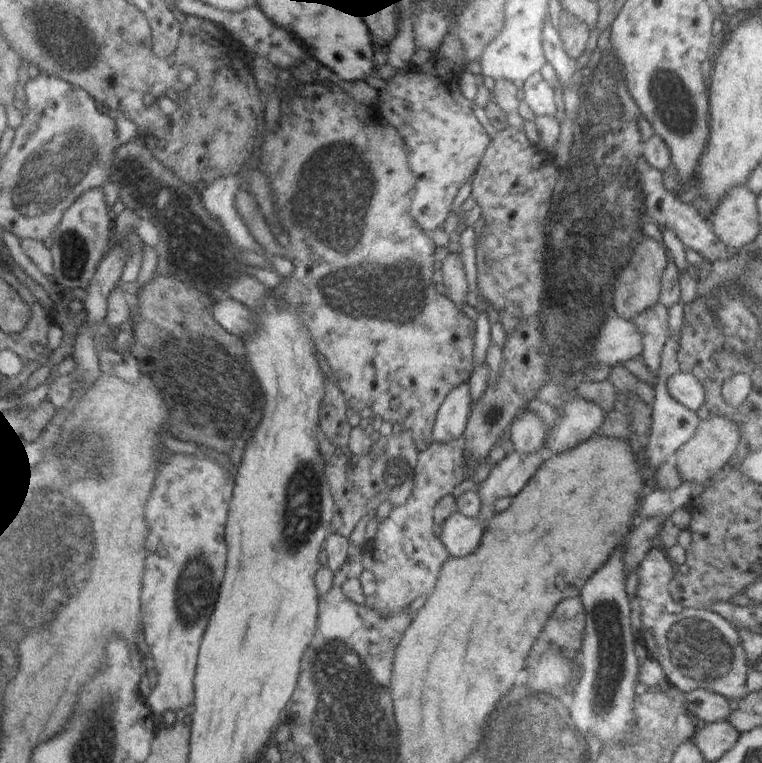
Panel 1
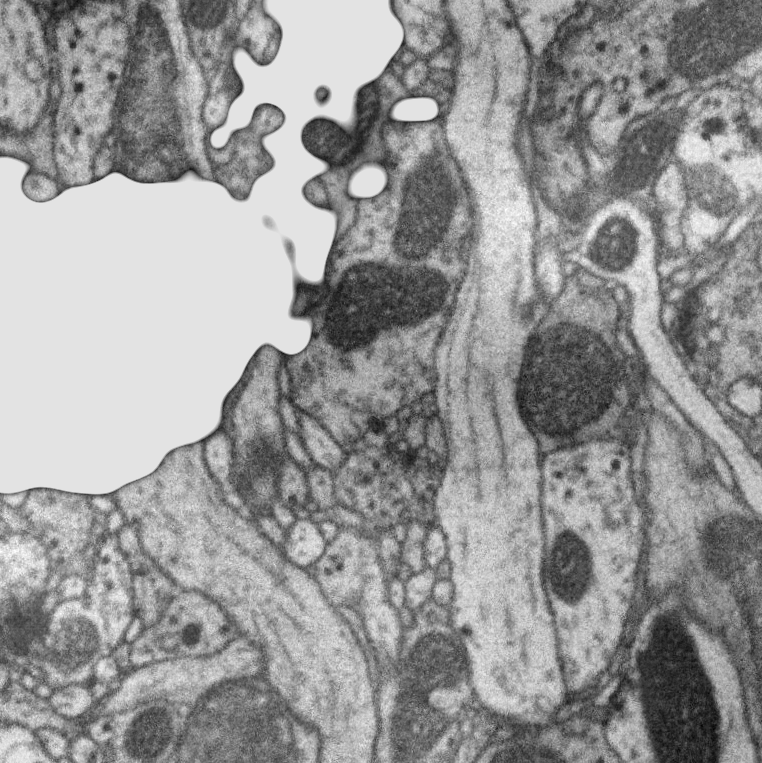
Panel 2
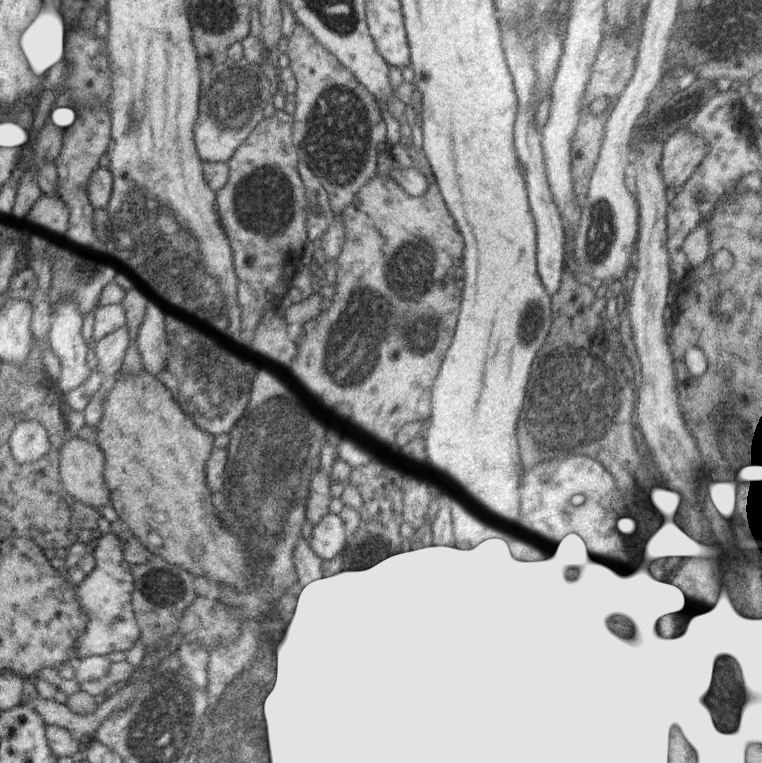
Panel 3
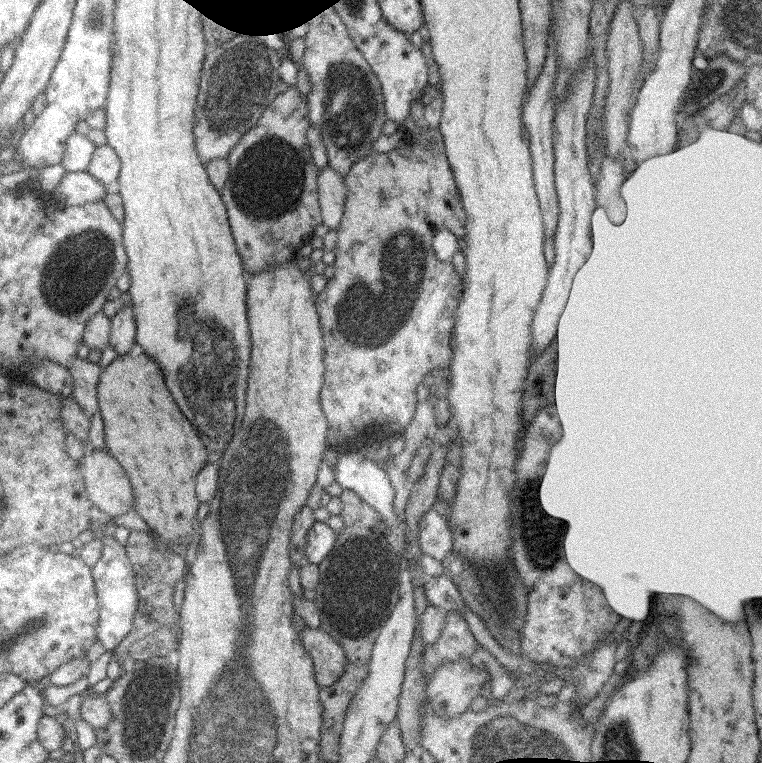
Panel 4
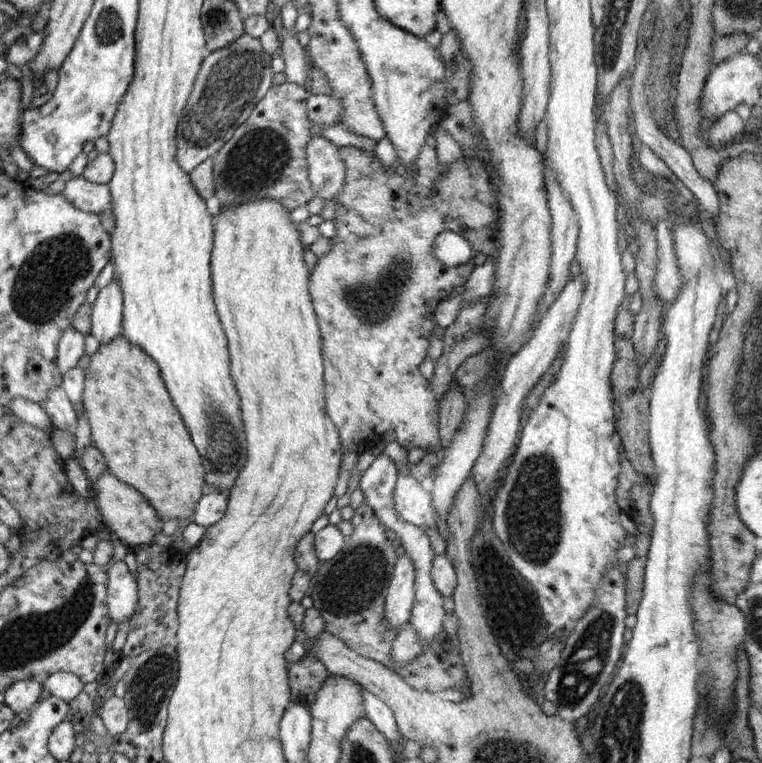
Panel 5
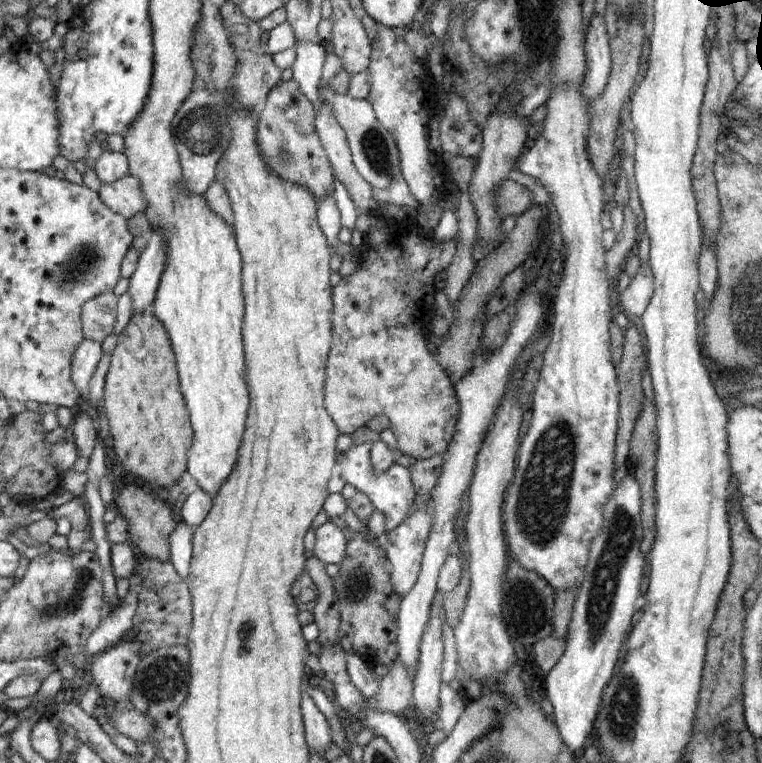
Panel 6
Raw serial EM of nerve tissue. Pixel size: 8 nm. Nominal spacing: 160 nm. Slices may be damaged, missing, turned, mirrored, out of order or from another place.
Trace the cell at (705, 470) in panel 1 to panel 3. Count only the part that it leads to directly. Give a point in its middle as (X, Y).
(83, 469)

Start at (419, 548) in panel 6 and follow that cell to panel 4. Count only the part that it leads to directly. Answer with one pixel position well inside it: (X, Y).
(375, 707)

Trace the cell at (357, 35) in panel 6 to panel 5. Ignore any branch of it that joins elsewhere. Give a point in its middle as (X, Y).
(333, 50)

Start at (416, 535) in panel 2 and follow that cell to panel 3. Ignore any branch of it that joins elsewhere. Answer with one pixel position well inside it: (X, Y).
(418, 501)

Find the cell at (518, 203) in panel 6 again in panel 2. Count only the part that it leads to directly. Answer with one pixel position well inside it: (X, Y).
(368, 349)

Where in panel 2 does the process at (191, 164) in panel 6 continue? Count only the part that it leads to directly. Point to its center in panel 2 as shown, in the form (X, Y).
(234, 84)

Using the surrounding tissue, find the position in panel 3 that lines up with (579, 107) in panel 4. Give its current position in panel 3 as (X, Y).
(567, 122)

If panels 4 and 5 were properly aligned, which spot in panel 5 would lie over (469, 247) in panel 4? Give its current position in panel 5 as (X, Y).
(475, 258)

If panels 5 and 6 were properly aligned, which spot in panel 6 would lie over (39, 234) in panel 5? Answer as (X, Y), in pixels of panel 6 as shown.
(60, 227)

